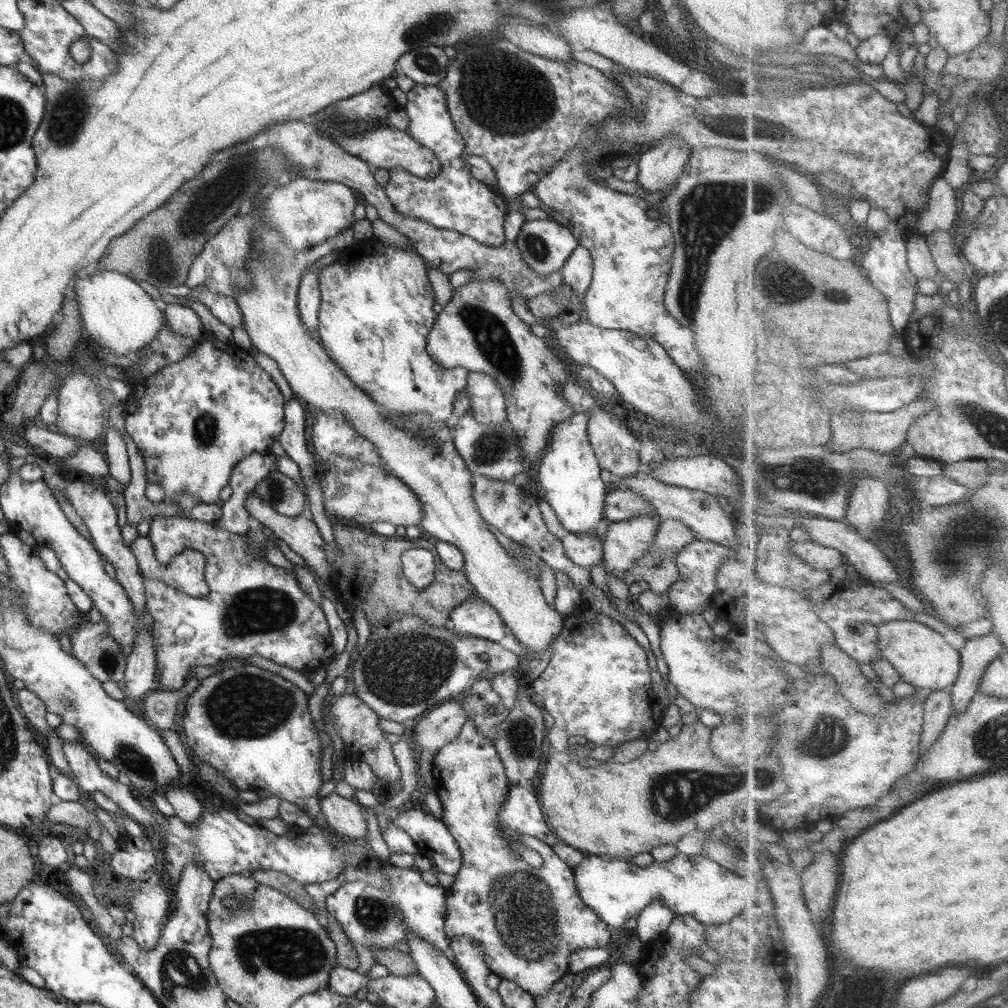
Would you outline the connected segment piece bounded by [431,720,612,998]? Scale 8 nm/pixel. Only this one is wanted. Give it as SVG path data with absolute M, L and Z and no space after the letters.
M472 720L463 725L456 739L439 749L432 765L433 790L438 793L444 809L442 822L456 839L462 855L462 866L454 876L455 880L449 886L445 898L446 934L449 937L466 936L480 944L484 962L491 973L514 981L534 998L542 996L568 973L567 958L572 952L585 948L607 948L612 927L582 902L574 883L573 869L554 853L549 844L530 834L520 834L518 838L522 846L530 847L542 857L540 868L530 866L518 854L518 850L510 848L510 838L505 836L505 830L497 818L498 811L508 796L508 776L493 742L482 737Z

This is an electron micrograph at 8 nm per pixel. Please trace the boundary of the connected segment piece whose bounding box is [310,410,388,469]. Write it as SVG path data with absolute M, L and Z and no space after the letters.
M316 410L316 418L312 426L312 446L318 455L319 464L326 463L332 455L348 455L354 461L362 461L388 469L380 460L372 442L362 438L350 420L342 416L342 412Z

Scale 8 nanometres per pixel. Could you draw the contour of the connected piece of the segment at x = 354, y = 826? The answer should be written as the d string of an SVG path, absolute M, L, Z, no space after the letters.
M334 791L320 799L320 810L325 822L336 835L358 841L370 834L362 805L355 799L344 798Z

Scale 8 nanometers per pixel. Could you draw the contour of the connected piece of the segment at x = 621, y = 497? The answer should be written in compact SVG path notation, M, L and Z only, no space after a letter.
M608 490L604 500L604 518L612 523L628 520L632 516L654 516L654 505L630 490Z

